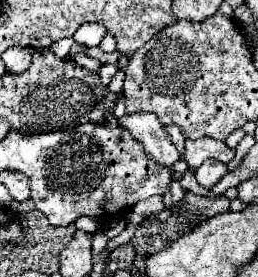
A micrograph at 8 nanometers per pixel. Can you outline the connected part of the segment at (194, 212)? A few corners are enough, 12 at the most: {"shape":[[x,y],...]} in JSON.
{"shape":[[187,193],[181,205],[145,219],[129,243],[161,251],[193,225],[229,211],[229,199]]}

